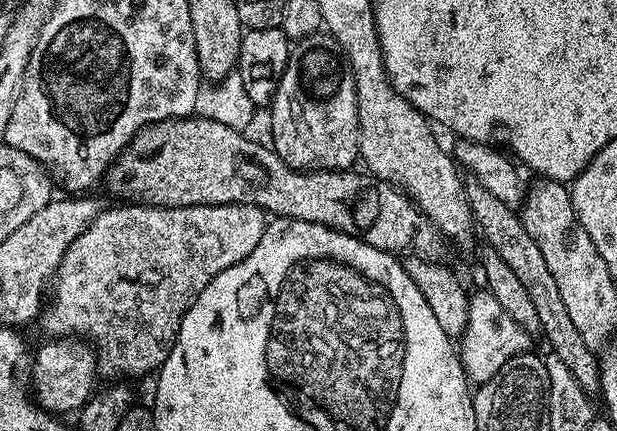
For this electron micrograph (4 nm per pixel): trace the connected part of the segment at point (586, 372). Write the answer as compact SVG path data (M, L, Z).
M466 175L463 183L465 185L465 197L471 206L473 222L478 233L485 235L484 243L511 266L511 270L519 278L521 283L527 289L527 295L531 297L531 302L535 310L539 313L539 322L541 323L541 332L543 336L549 339L552 355L563 358L563 363L571 374L575 374L575 382L585 392L597 394L601 391L601 366L599 363L598 353L592 352L583 342L583 334L572 322L567 315L567 309L563 302L563 297L559 294L559 286L555 282L551 270L547 270L547 261L543 259L543 254L539 246L535 246L535 238L527 234L523 226L520 215L514 209L507 206L507 202L502 202L483 186L475 177Z

